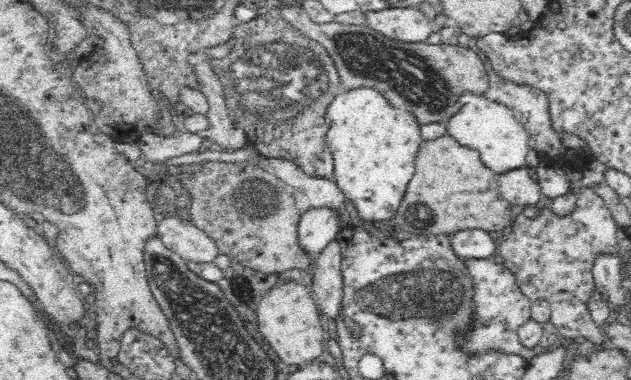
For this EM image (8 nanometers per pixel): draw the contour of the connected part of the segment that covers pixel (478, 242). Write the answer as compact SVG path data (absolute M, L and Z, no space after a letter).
M468 229L452 234L452 237L455 250L467 260L496 255L498 240L490 236L490 231Z

